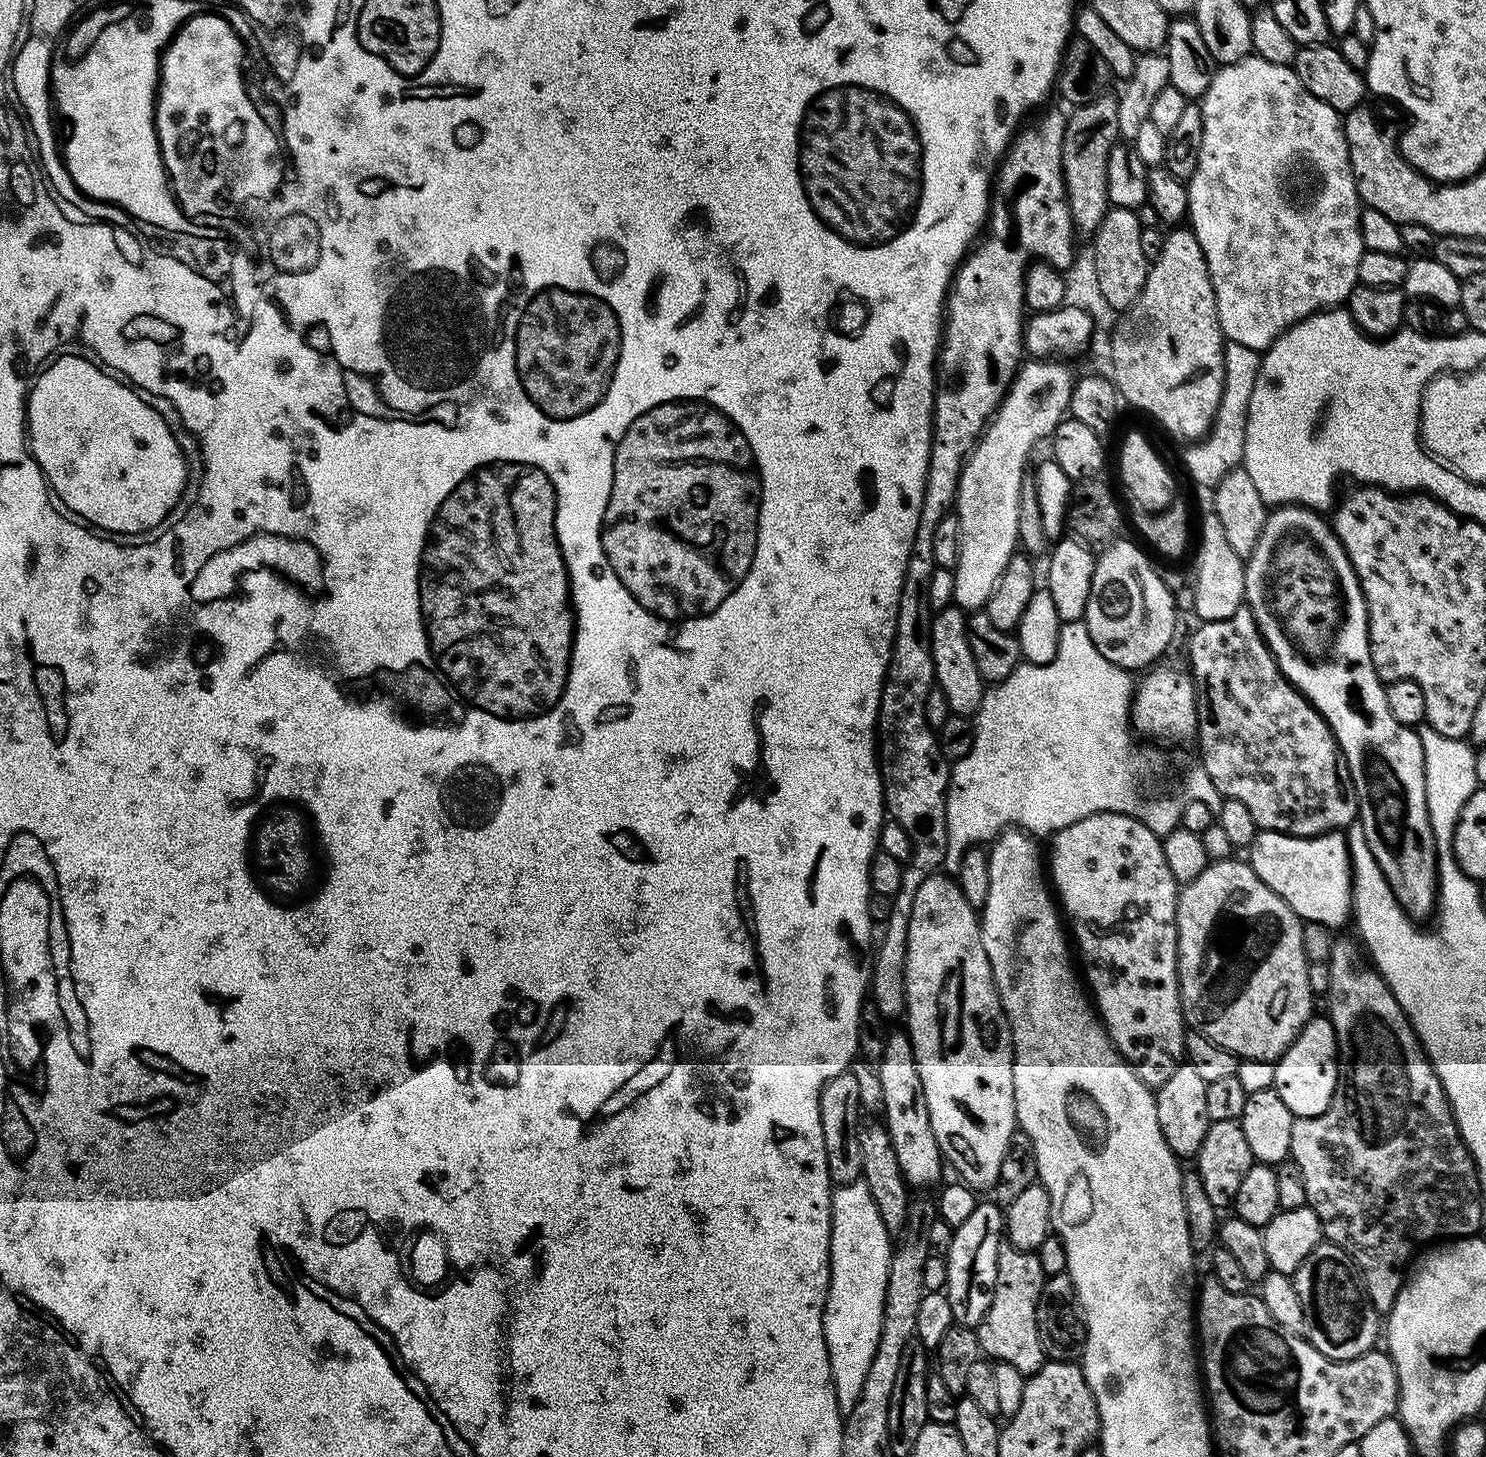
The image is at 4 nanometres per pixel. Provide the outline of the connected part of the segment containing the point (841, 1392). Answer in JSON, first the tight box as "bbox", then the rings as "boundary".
{"bbox":[824,1182,894,1414],"boundary":[[[862,1182],[839,1185],[832,1194],[832,1277],[824,1303],[824,1337],[834,1390],[844,1414],[858,1402],[866,1372],[870,1370],[870,1362],[874,1362],[874,1350],[882,1330],[886,1278],[894,1251],[893,1241],[888,1240],[890,1234],[868,1187]]]}

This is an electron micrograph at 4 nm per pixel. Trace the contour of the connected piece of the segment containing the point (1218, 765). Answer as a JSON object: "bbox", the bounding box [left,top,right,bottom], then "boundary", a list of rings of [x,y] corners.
{"bbox":[1187,606,1358,836],"boundary":[[[1241,606],[1230,618],[1221,620],[1205,620],[1195,625],[1192,637],[1188,640],[1187,667],[1192,674],[1192,681],[1196,687],[1196,713],[1198,714],[1198,726],[1196,727],[1196,740],[1200,744],[1200,760],[1204,773],[1214,782],[1220,795],[1229,799],[1242,802],[1253,816],[1257,829],[1265,832],[1285,832],[1287,836],[1324,836],[1327,832],[1338,832],[1347,829],[1347,824],[1357,819],[1358,801],[1356,799],[1356,787],[1352,781],[1352,775],[1348,773],[1348,764],[1344,760],[1344,754],[1340,751],[1340,743],[1334,738],[1330,726],[1318,714],[1318,710],[1307,700],[1302,693],[1294,687],[1282,674],[1278,662],[1272,657],[1272,651],[1268,649],[1268,643],[1264,641],[1264,635],[1260,632],[1258,622],[1247,606]]]}

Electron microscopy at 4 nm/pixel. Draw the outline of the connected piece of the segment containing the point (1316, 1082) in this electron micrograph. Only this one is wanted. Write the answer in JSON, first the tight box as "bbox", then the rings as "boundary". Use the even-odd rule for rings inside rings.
{"bbox":[1274,1014,1340,1117],"boundary":[[[1316,1014],[1308,1019],[1295,1042],[1275,1061],[1275,1066],[1274,1090],[1278,1098],[1286,1102],[1293,1117],[1322,1114],[1330,1106],[1340,1073],[1340,1062],[1336,1055],[1336,1031],[1327,1015]]]}

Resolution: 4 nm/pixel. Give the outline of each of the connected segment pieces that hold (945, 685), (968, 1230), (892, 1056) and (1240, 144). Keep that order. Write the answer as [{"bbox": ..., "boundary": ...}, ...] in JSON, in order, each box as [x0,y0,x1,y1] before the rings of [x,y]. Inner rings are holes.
[{"bbox":[930,608,986,717],"boundary":[[[947,608],[935,613],[930,630],[930,650],[936,675],[935,687],[946,694],[948,710],[954,716],[975,717],[986,691],[984,679],[978,674],[978,665],[974,663],[974,653],[970,651],[970,638],[966,638],[968,616],[965,609]]]},{"bbox":[946,1202,1005,1328],"boundary":[[[995,1202],[977,1203],[974,1214],[962,1222],[952,1233],[950,1250],[946,1253],[948,1262],[947,1293],[950,1310],[954,1310],[956,1324],[965,1328],[975,1328],[986,1318],[990,1302],[994,1298],[994,1282],[998,1274],[998,1258],[1004,1232],[1005,1213]]]},{"bbox":[878,1031,946,1189],"boundary":[[[889,1031],[886,1035],[886,1050],[882,1054],[878,1071],[882,1078],[882,1102],[884,1111],[882,1123],[890,1134],[890,1142],[894,1145],[894,1154],[898,1157],[898,1166],[902,1168],[902,1178],[909,1189],[928,1188],[931,1184],[941,1183],[940,1175],[946,1172],[946,1161],[940,1155],[940,1147],[934,1138],[934,1130],[930,1126],[930,1110],[926,1110],[926,1094],[922,1090],[922,1074],[918,1074],[918,1062],[914,1058],[914,1046],[907,1031]]]},{"bbox":[1187,54,1366,354],"boundary":[[[1255,54],[1247,56],[1245,60],[1217,67],[1199,106],[1202,110],[1202,150],[1198,154],[1198,170],[1194,170],[1191,180],[1187,181],[1187,219],[1198,238],[1198,246],[1202,246],[1202,254],[1210,270],[1220,328],[1228,340],[1248,346],[1260,354],[1299,320],[1343,305],[1358,283],[1358,262],[1366,251],[1360,229],[1362,201],[1350,166],[1342,116],[1326,106],[1322,98],[1314,98],[1314,94],[1310,94],[1310,90],[1298,82],[1298,74],[1291,66],[1274,66],[1274,62],[1266,62],[1266,58]]]}]

